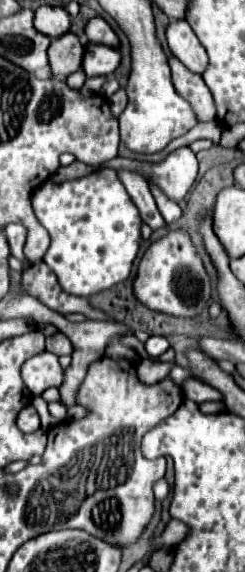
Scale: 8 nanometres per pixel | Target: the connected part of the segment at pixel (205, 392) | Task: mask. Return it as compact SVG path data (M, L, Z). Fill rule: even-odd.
M193 377L187 380L185 396L191 398L193 402L199 402L199 404L201 404L201 402L209 402L209 400L213 400L213 402L223 402L223 394L219 394L219 390L211 388L211 386L207 386L207 384L203 384L203 382L199 382L199 380L195 380Z

